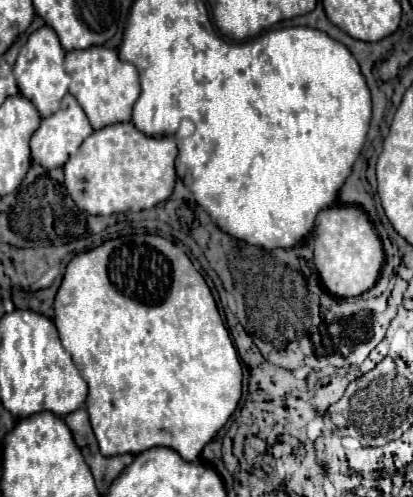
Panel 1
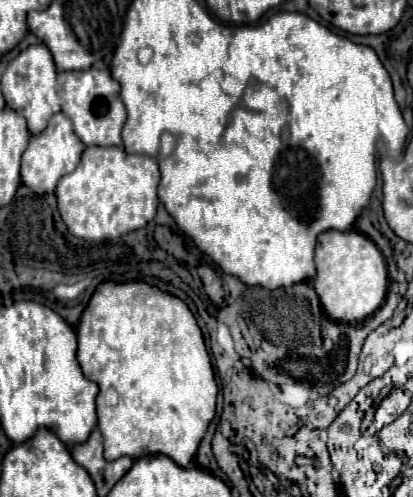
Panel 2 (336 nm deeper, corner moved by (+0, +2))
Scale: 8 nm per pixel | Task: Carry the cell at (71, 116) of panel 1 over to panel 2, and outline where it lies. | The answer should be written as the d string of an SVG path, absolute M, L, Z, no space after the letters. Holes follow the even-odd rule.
M58 112L56 116L52 116L52 120L48 122L46 130L40 136L30 138L30 144L22 154L22 168L20 168L22 184L36 194L52 194L58 180L64 174L70 174L78 166L82 152L84 152L84 144L74 134L72 122L62 112Z

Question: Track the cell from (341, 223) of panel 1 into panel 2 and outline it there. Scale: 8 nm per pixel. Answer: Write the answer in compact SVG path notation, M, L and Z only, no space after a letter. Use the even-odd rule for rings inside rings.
M328 230L318 238L314 262L316 278L312 280L312 286L322 302L324 312L334 322L358 324L370 318L384 304L388 290L388 270L382 252L368 236L356 230L350 232Z

